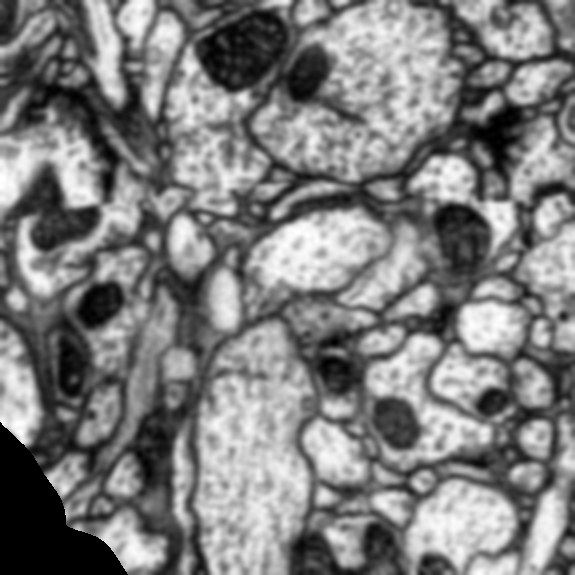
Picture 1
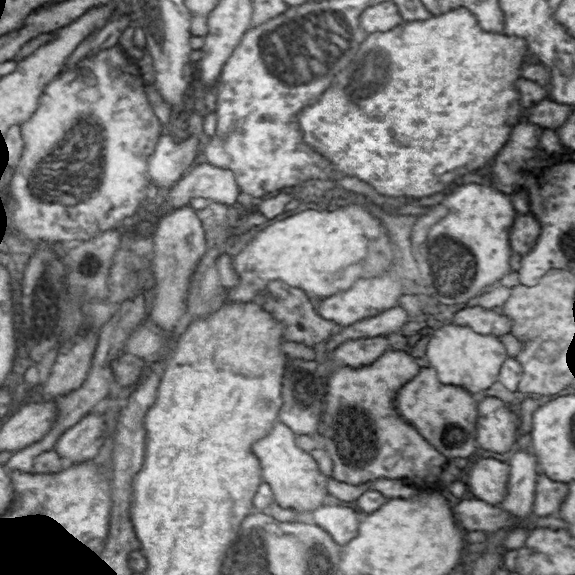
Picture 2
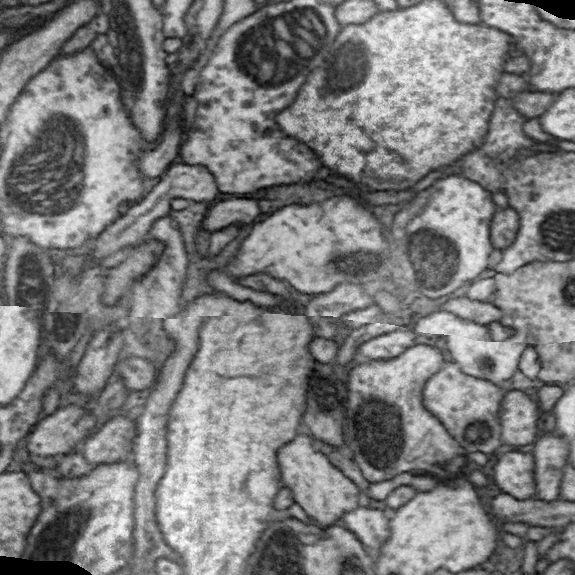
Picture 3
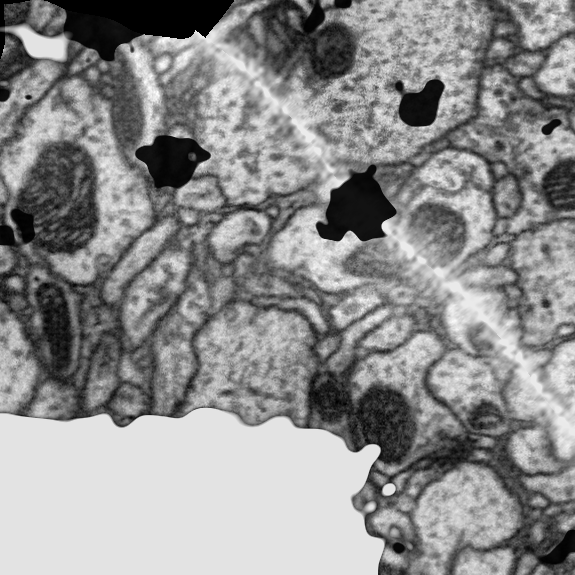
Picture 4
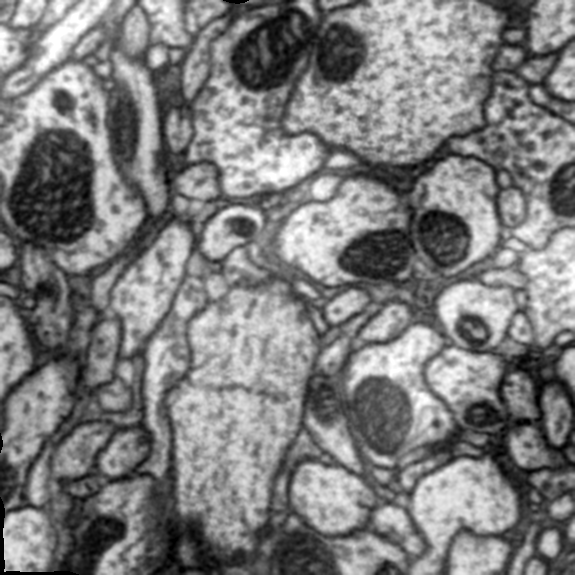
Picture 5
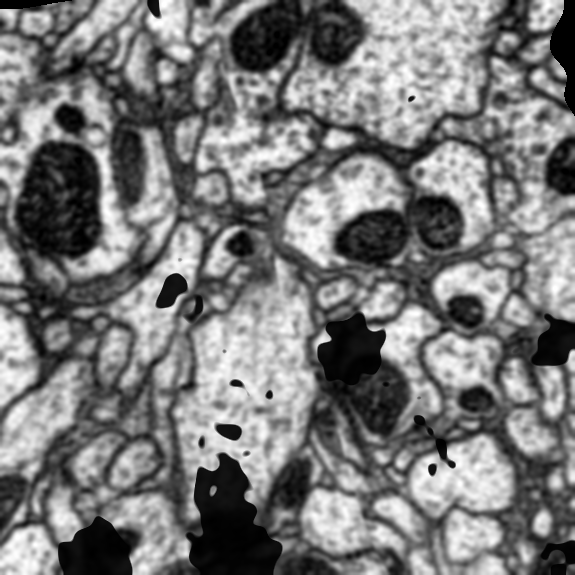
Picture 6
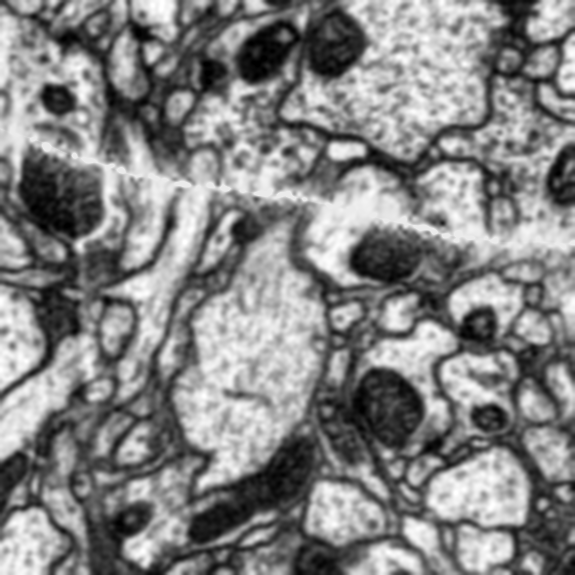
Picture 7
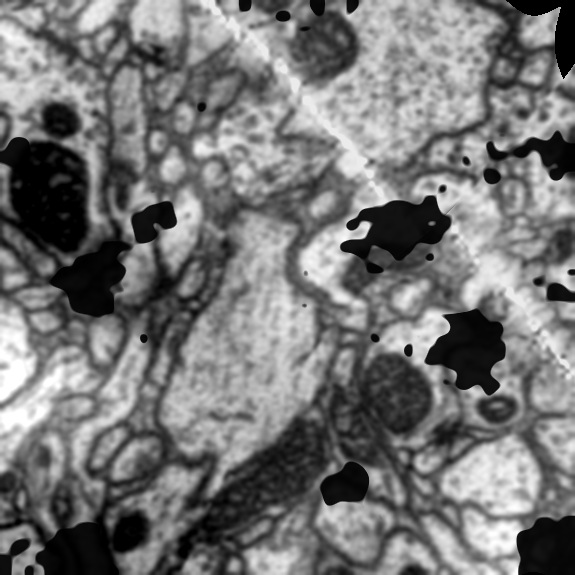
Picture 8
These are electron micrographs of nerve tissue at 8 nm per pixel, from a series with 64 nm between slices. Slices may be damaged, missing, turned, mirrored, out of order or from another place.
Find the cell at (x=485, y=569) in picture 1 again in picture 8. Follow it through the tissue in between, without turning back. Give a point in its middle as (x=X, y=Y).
(x=492, y=538)

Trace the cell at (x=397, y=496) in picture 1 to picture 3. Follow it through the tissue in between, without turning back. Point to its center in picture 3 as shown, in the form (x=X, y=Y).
(x=372, y=528)

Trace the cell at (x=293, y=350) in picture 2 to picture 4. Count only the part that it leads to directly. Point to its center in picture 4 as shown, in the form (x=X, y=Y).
(x=325, y=349)

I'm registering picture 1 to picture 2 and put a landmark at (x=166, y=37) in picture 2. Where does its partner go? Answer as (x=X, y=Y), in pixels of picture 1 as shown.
(x=106, y=64)

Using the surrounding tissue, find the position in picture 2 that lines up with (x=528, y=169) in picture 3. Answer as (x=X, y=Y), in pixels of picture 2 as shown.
(x=550, y=180)

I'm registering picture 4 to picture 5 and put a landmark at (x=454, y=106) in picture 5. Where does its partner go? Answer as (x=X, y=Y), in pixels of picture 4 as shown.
(x=449, y=100)

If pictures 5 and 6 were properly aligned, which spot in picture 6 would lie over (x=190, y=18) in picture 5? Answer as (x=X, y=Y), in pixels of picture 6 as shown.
(x=196, y=35)

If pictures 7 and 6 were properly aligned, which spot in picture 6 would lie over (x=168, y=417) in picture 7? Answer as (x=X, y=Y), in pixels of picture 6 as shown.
(x=167, y=433)

